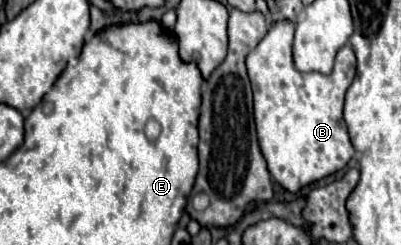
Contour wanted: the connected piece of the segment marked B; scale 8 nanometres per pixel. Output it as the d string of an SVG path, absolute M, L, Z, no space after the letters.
M292 22L272 24L272 28L260 40L260 44L246 56L246 68L254 92L254 122L256 122L260 150L264 154L264 160L268 162L268 170L272 178L284 190L296 194L300 188L342 170L354 156L354 146L348 140L346 124L342 118L342 106L344 106L344 94L352 84L356 72L356 56L350 46L344 46L342 50L338 50L336 64L330 76L324 76L320 72L302 74L292 64L292 38L294 38Z

